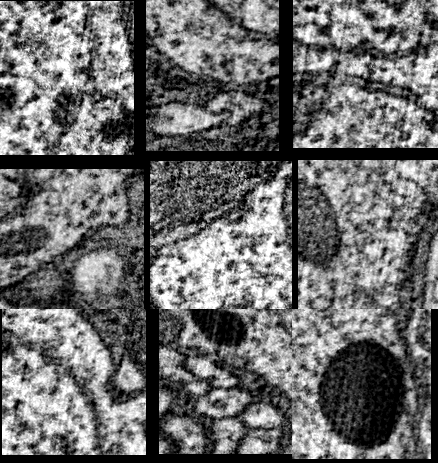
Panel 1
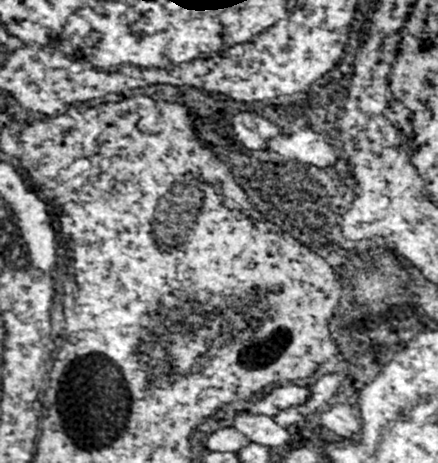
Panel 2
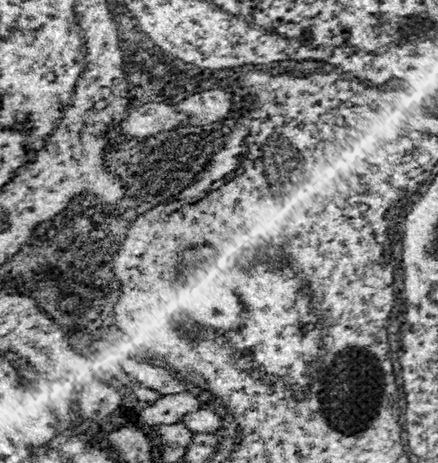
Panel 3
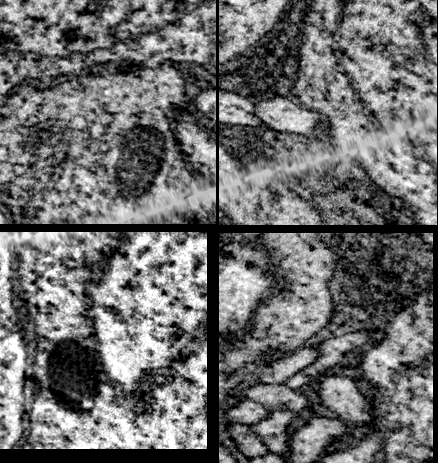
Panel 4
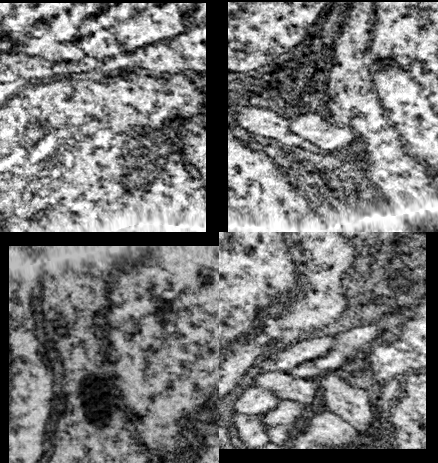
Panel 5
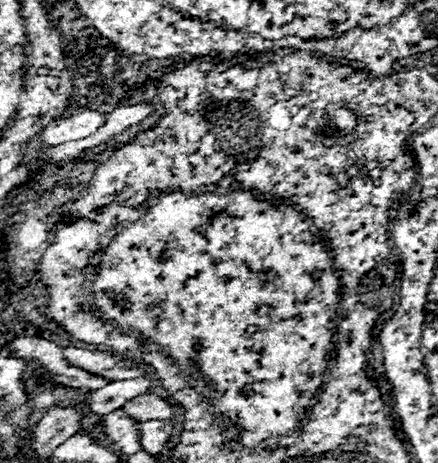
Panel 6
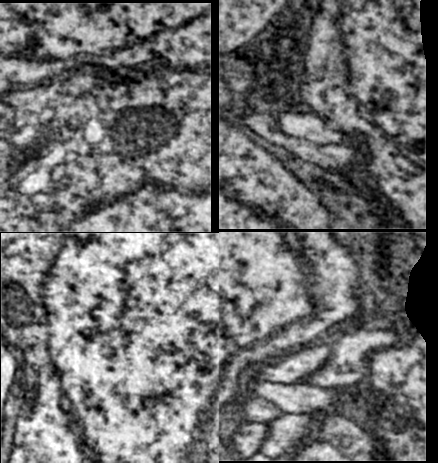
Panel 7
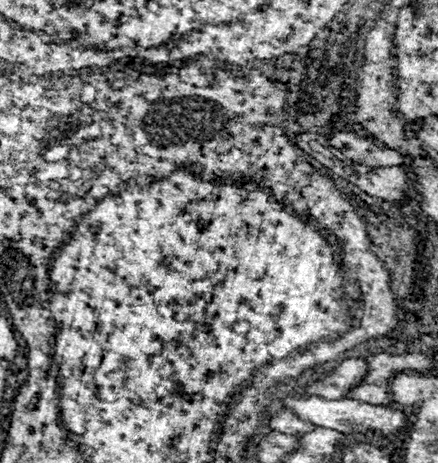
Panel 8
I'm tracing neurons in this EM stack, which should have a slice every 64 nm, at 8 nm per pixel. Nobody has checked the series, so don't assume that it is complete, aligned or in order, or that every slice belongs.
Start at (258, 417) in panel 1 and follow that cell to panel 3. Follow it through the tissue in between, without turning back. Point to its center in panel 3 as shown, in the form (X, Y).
(208, 421)

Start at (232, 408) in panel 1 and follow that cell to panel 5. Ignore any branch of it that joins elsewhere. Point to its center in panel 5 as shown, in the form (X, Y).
(301, 390)

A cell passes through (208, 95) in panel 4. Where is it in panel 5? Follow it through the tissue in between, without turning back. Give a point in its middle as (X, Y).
(262, 123)

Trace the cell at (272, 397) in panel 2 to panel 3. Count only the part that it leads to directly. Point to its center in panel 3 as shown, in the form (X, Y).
(152, 377)

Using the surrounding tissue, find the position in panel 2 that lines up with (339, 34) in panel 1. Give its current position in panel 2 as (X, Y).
(154, 48)

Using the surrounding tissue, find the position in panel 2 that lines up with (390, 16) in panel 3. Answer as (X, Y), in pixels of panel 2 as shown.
(88, 34)

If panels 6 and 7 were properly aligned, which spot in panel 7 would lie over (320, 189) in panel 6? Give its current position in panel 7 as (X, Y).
(56, 208)

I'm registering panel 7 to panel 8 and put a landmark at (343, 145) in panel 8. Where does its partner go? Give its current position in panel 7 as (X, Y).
(307, 129)

